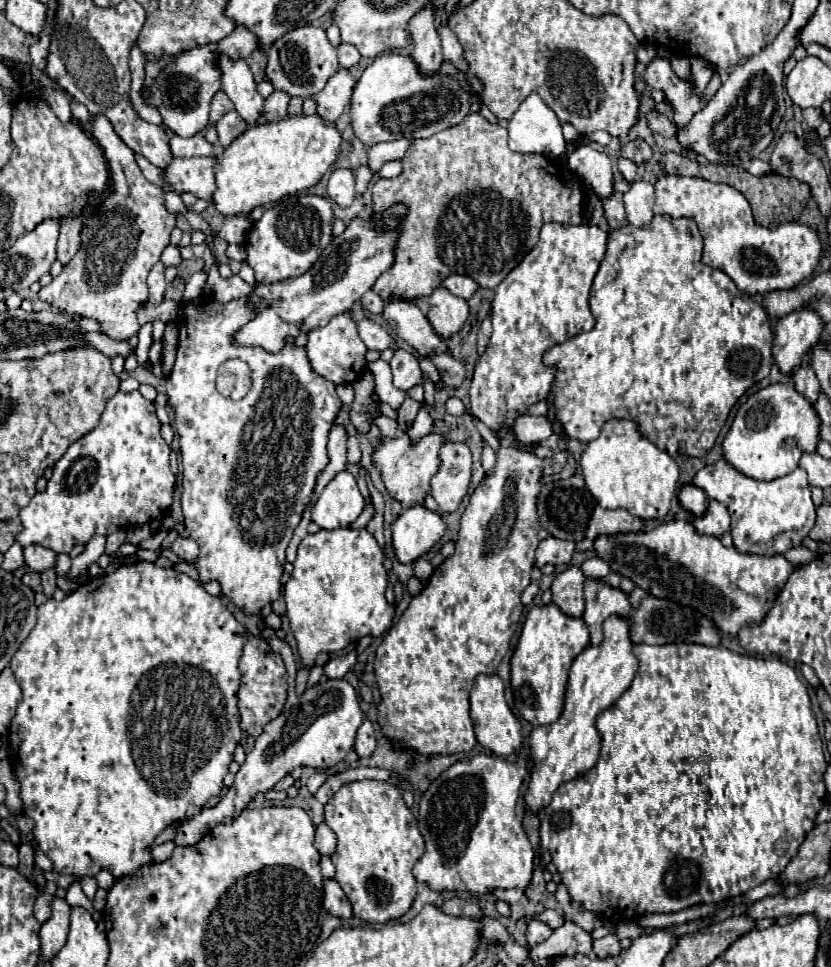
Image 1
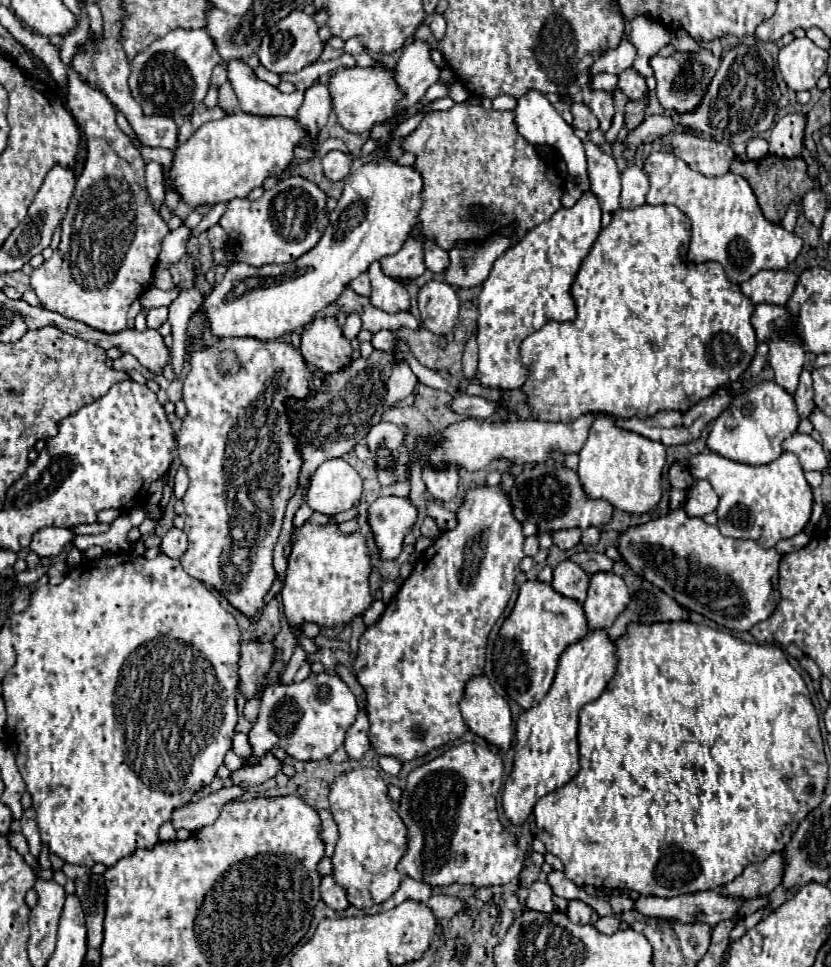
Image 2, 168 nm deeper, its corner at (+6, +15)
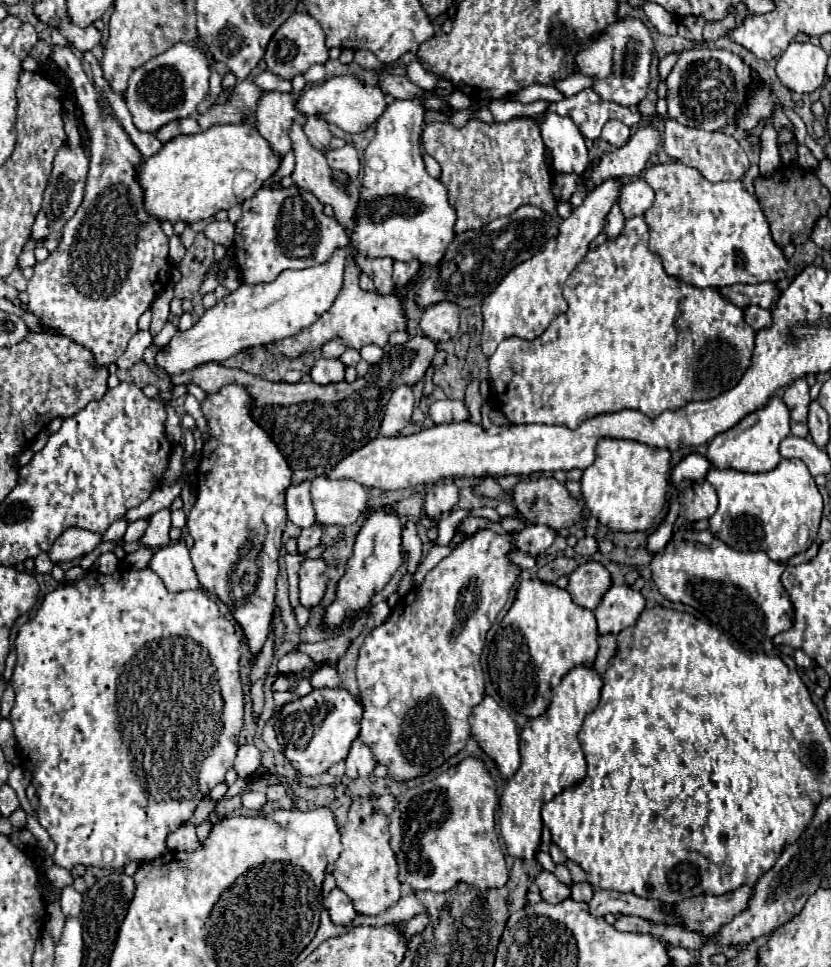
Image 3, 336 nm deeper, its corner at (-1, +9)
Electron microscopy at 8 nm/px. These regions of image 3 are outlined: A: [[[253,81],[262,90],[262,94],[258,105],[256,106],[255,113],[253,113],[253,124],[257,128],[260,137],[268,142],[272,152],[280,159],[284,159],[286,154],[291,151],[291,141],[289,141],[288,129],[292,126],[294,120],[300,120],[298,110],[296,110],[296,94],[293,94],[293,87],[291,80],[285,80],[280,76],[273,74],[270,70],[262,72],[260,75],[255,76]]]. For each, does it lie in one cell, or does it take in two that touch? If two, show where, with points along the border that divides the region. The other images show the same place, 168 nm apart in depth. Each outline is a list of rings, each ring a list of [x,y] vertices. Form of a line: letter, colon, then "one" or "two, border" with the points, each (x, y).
A: two, border (265, 91), (279, 91), (292, 93)

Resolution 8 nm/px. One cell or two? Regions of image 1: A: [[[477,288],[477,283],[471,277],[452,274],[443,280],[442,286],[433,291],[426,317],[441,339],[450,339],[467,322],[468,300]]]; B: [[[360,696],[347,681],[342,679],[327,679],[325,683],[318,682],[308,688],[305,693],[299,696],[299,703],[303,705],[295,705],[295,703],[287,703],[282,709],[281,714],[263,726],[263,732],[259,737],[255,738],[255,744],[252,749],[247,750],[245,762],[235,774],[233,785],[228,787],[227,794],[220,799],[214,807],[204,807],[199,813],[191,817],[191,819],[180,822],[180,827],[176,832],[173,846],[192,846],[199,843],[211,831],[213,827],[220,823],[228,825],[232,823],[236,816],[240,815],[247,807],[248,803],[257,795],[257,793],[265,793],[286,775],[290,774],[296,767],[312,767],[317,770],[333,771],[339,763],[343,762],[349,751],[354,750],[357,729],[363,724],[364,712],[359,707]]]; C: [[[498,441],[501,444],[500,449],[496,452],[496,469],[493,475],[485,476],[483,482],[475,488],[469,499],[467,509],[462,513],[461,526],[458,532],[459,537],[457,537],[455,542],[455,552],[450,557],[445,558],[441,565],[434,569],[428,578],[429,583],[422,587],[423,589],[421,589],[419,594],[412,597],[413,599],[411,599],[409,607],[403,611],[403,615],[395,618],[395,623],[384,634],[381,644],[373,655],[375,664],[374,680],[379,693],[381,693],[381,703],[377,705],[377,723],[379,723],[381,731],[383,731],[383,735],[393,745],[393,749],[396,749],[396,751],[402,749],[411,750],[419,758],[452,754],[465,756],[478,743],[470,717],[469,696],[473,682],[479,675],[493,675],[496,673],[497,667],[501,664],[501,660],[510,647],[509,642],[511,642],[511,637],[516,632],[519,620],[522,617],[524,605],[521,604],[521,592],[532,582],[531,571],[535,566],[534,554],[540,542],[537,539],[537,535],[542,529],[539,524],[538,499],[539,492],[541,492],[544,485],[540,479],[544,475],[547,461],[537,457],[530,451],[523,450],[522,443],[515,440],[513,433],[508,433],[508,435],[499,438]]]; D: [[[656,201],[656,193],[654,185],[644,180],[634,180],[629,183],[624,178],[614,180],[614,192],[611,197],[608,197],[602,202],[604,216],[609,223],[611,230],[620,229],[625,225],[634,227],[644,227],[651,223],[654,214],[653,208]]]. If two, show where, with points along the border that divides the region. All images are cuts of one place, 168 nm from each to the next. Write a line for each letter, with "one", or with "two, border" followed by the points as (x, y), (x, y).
A: two, border (442, 286), (456, 296), (467, 300)
B: one
C: one
D: two, border (630, 183), (629, 187), (622, 194), (622, 205), (628, 223)

